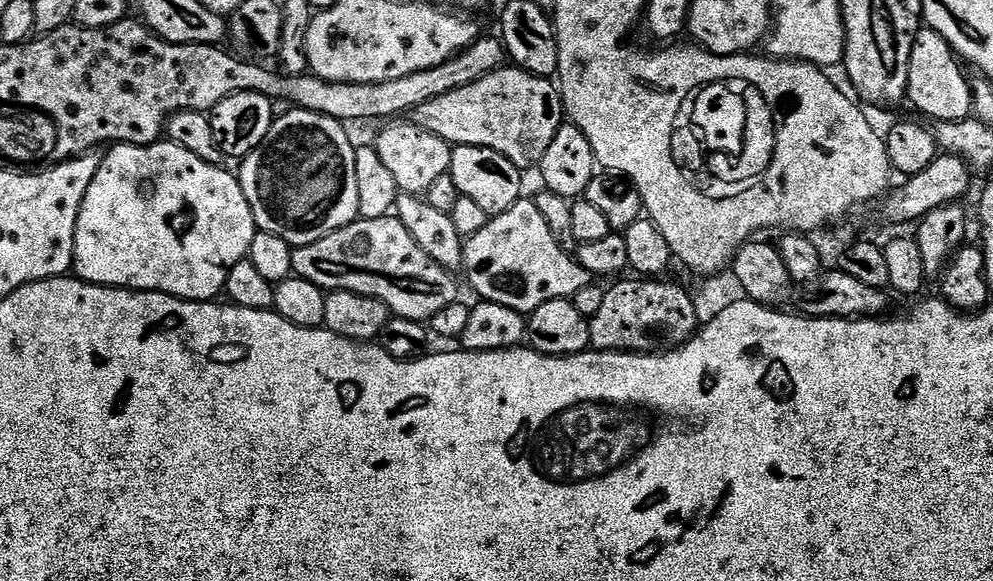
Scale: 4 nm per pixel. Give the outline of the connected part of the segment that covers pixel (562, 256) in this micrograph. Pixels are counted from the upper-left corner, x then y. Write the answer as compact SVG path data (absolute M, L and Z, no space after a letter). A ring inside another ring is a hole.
M521 198L510 210L491 217L478 234L464 240L464 263L462 272L468 275L468 284L477 292L480 300L489 300L498 306L510 306L510 310L518 310L531 314L542 302L551 300L567 300L582 286L593 283L592 277L567 248L561 248L554 234L550 234L550 226L546 226L546 218L538 214L535 199Z

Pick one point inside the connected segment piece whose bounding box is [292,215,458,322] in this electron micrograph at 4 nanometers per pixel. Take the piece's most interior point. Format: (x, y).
(377, 258)

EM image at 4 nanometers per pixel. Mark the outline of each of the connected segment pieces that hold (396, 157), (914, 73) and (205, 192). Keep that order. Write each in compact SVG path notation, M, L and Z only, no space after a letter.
M406 118L385 123L381 128L384 129L381 130L380 137L374 141L374 147L378 158L382 158L382 162L390 169L394 182L398 182L403 195L427 197L430 185L437 178L451 173L453 145L438 138L438 134L430 134L430 130L422 130L422 126Z
M924 26L916 33L910 62L908 63L908 95L907 103L913 104L932 122L958 122L969 119L973 115L972 86L969 77L964 77L965 69L952 47L934 29Z
M171 142L114 144L107 149L107 152L101 159L98 174L94 174L94 182L90 182L90 190L86 190L78 214L74 254L72 255L75 275L88 284L103 284L106 288L130 288L138 292L164 292L167 296L178 297L179 300L215 301L219 297L216 295L221 295L224 292L224 283L230 270L234 270L234 266L238 266L238 262L246 259L250 250L250 242L254 242L258 231L256 219L250 210L250 202L246 202L246 194L242 190L237 173L235 171L227 172L220 164L207 164L202 158L198 158L198 154Z

